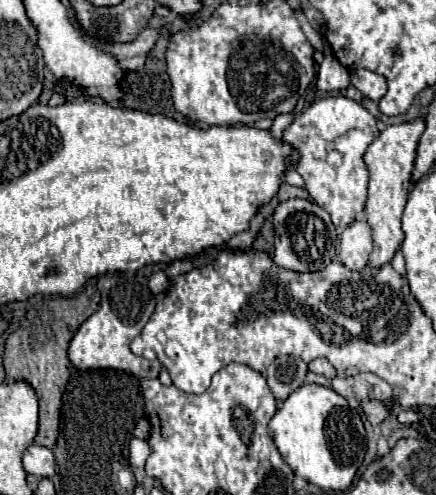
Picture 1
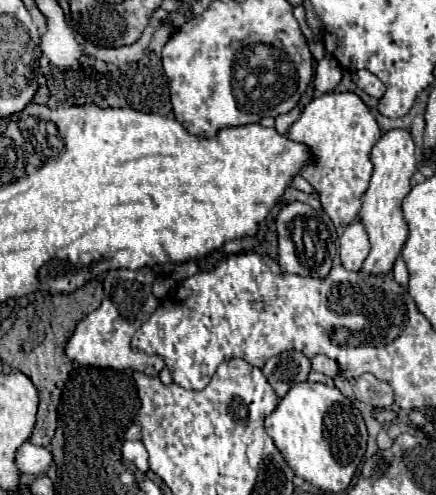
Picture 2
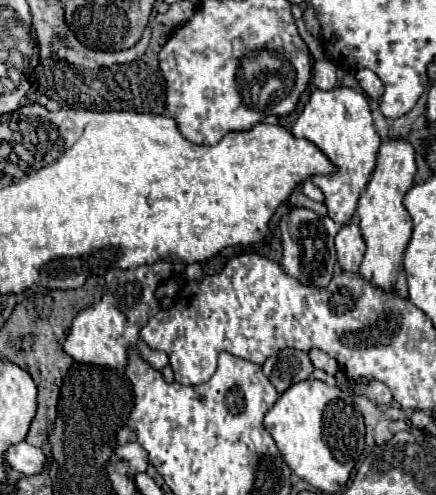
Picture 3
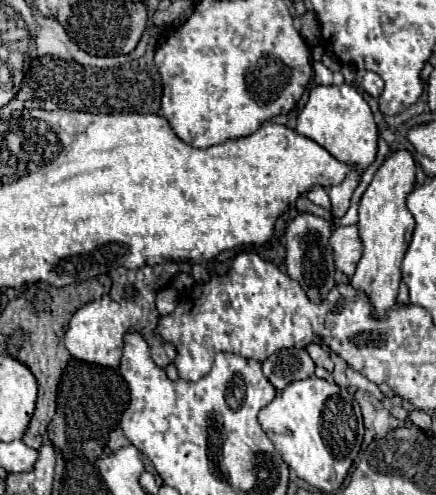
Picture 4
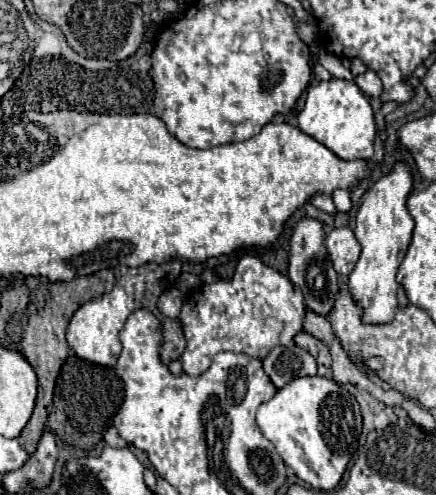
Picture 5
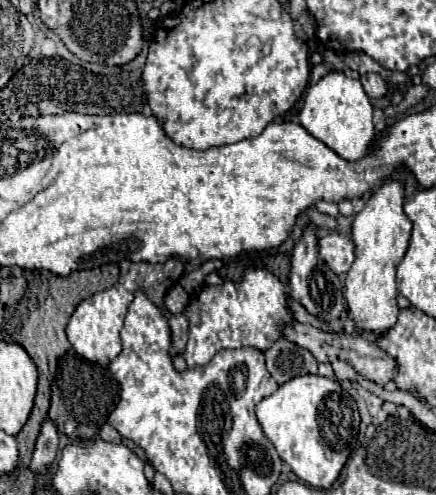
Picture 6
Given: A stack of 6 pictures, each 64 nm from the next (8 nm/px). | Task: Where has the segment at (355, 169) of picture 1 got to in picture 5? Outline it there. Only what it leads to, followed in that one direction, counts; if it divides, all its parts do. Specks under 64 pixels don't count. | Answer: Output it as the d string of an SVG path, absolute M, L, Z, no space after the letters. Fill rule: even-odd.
M330 78L308 88L306 104L298 114L298 126L302 132L324 144L342 160L370 160L374 154L376 122L368 98L360 92L354 80ZM336 190L334 196L332 196L338 212L350 212L352 208L352 202L350 202L350 192L348 190Z

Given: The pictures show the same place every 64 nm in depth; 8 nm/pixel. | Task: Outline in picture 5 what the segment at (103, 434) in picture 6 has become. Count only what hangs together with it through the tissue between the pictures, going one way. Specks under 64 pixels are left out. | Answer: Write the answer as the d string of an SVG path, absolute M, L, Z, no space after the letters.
M110 426L110 428L104 432L104 442L106 442L108 446L112 446L112 448L124 448L124 446L128 446L128 442L120 438L120 434L116 432L114 426Z

